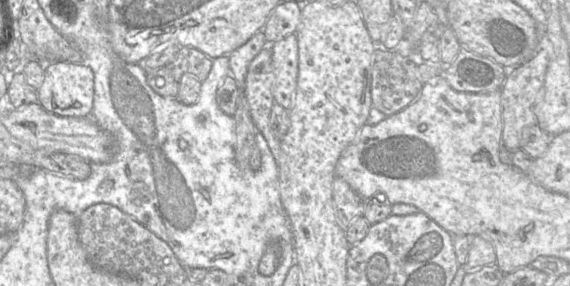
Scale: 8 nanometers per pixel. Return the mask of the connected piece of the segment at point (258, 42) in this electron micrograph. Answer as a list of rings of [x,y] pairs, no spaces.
[[[263,30],[256,32],[245,44],[229,54],[230,74],[235,78],[238,96],[244,92],[245,79],[250,62],[265,47],[268,46]]]

